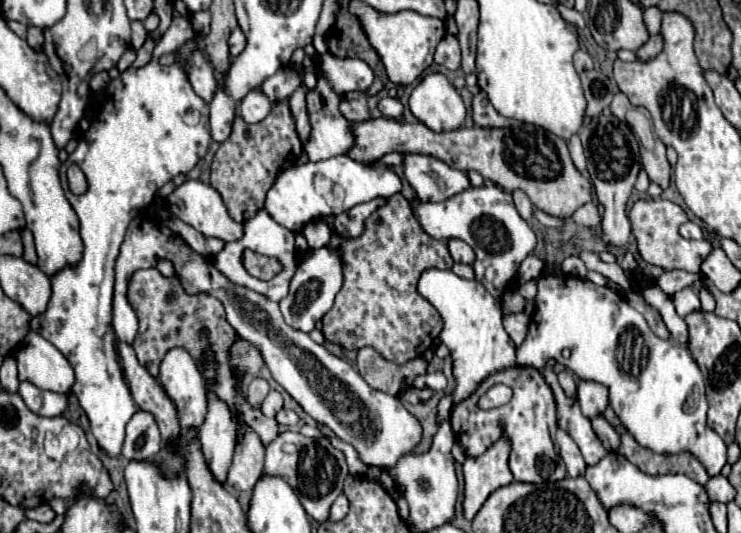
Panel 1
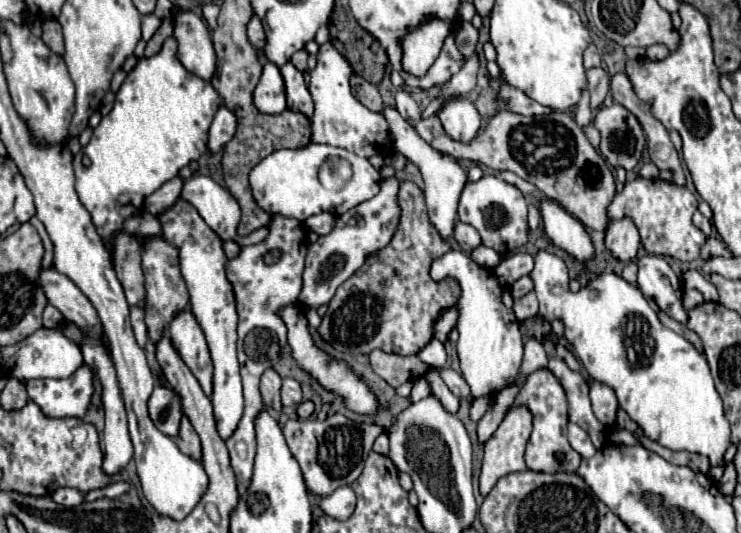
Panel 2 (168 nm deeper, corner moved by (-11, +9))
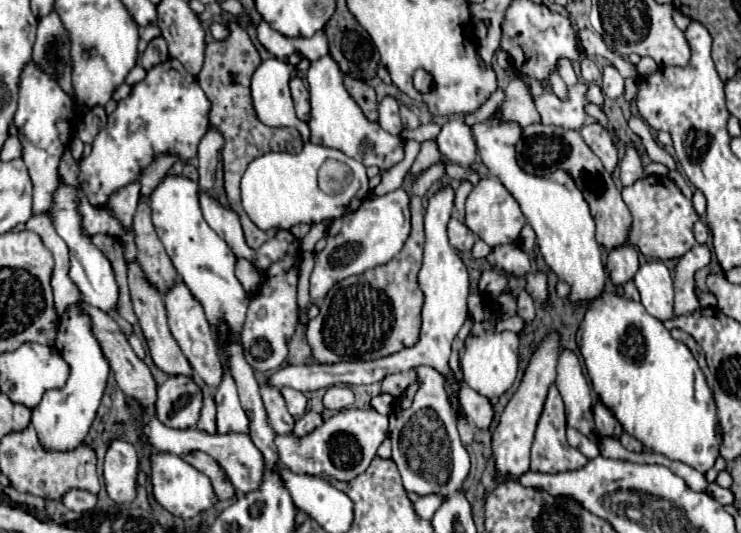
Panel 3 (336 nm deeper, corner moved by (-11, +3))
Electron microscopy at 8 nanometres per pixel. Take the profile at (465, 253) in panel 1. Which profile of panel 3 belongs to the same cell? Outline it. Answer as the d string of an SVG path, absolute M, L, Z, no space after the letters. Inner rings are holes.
M452 218L452 220L448 222L448 238L450 238L450 244L452 244L456 250L460 250L460 252L472 250L474 242L476 242L476 234L474 234L472 230L468 230L468 226L462 224L462 222L456 220L456 218Z

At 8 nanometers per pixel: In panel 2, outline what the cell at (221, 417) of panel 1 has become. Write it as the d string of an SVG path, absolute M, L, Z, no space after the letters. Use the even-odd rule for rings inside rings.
M178 198L174 206L158 214L158 222L162 228L164 240L168 240L172 246L178 248L180 270L190 294L190 310L196 316L208 340L208 348L214 362L214 392L212 392L214 416L216 416L218 432L222 440L226 440L228 436L232 436L232 432L236 430L236 424L242 418L244 398L242 398L240 370L238 370L238 358L236 358L238 312L236 312L234 288L226 278L228 258L222 248L222 238L202 220L198 210L182 198Z

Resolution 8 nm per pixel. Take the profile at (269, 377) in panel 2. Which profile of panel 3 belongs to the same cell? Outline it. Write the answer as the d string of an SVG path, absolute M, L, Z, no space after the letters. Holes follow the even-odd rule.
M262 382L260 384L260 394L262 394L264 408L268 412L268 420L274 428L274 432L276 434L290 434L296 420L288 414L286 402L284 402L280 390L276 390L276 386L272 386L268 382Z

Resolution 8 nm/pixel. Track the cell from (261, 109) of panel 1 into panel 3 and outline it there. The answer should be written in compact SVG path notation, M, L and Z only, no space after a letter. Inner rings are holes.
M276 58L264 60L252 78L252 98L254 98L254 110L266 126L292 126L300 130L302 140L306 142L310 138L308 126L296 118L288 80L292 74L292 66L286 62L280 62Z

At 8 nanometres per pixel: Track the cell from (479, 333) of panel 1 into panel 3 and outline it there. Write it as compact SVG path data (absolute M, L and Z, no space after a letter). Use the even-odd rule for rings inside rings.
M470 292L468 296L468 312L472 318L472 330L464 340L464 354L460 358L460 368L464 372L464 382L474 388L478 394L492 398L502 396L516 380L518 374L518 348L520 338L516 332L496 332L496 314L486 306L480 294Z

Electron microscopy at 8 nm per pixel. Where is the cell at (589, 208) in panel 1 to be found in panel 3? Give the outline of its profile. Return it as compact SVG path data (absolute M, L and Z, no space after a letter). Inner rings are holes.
M668 176L640 178L622 190L622 198L632 214L628 242L640 248L646 258L656 256L658 260L678 260L696 246L692 226L698 220L698 214L692 208L692 200L686 198Z

